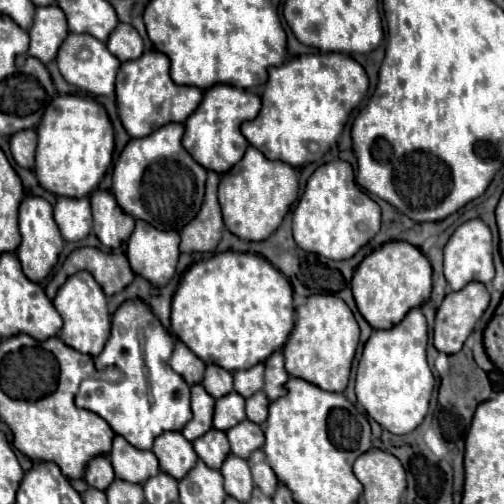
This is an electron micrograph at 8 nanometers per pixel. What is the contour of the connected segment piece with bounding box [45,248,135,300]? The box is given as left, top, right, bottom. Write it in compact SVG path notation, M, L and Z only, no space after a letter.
M79 248L69 254L69 258L61 266L61 270L47 284L47 288L45 288L47 298L53 300L57 290L65 284L65 280L79 270L91 272L93 278L97 280L97 284L103 288L105 296L113 296L113 294L121 292L135 278L135 274L123 254L105 254L97 248Z

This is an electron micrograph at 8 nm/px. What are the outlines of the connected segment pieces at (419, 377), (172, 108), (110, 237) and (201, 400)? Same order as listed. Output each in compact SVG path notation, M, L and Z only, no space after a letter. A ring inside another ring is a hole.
M419 308L407 312L407 316L389 330L375 330L365 344L363 356L357 368L355 394L367 414L391 434L409 434L425 418L429 410L435 378L429 370L427 356L427 322Z
M157 50L145 52L139 60L121 64L115 82L115 94L121 124L131 138L149 136L151 132L155 132L155 128L161 128L171 120L183 124L183 120L187 120L187 116L199 106L199 100L203 100L203 92L199 88L177 86L171 80L169 58Z
M95 190L89 200L93 210L93 232L101 244L107 248L119 248L123 242L127 242L133 232L135 218L119 208L111 192Z
M201 384L191 386L193 418L181 432L189 442L197 440L199 436L203 436L205 432L209 432L213 428L213 408L215 408L215 398L209 396Z

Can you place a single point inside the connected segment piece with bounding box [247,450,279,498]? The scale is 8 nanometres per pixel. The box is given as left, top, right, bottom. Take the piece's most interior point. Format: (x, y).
(264, 478)

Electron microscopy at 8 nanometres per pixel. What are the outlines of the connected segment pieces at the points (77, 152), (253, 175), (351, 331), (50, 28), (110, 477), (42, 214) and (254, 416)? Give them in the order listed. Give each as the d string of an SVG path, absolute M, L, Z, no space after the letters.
M65 94L57 96L49 106L47 112L43 114L43 120L37 126L39 142L37 142L37 162L35 162L35 176L39 184L55 194L55 196L71 196L71 198L83 198L89 196L101 178L105 176L111 160L113 160L113 126L107 118L107 112L101 104L97 104L89 96L75 96L75 94Z
M247 148L243 160L235 164L219 182L219 204L223 222L231 234L247 242L267 240L283 222L291 204L297 200L299 182L289 164L267 160L257 148Z
M331 294L309 296L307 302L297 308L295 328L293 328L287 344L283 346L287 374L293 376L293 378L307 380L307 382L311 382L317 388L323 388L327 392L343 392L347 388L347 382L349 382L351 362L353 362L355 350L357 350L357 344L359 344L359 326L355 322L353 312L349 310L349 306L343 300L339 300L337 296L331 296Z
M57 4L51 6L39 6L35 12L35 22L29 28L29 56L35 56L43 64L51 62L55 58L55 52L59 50L59 44L67 38L67 20L63 16L63 10Z
M97 456L89 462L87 472L85 472L85 482L91 488L107 490L113 480L115 480L115 474L113 474L113 468L111 468L111 462L107 456Z
M27 196L21 202L19 208L19 230L21 230L21 246L17 248L17 258L21 262L23 274L31 280L31 282L43 282L49 272L53 270L53 266L57 264L59 252L63 248L63 236L53 220L53 206L39 196Z
M257 392L255 396L247 398L247 402L245 402L247 418L255 424L263 424L267 420L267 410L269 410L269 400L263 392Z

